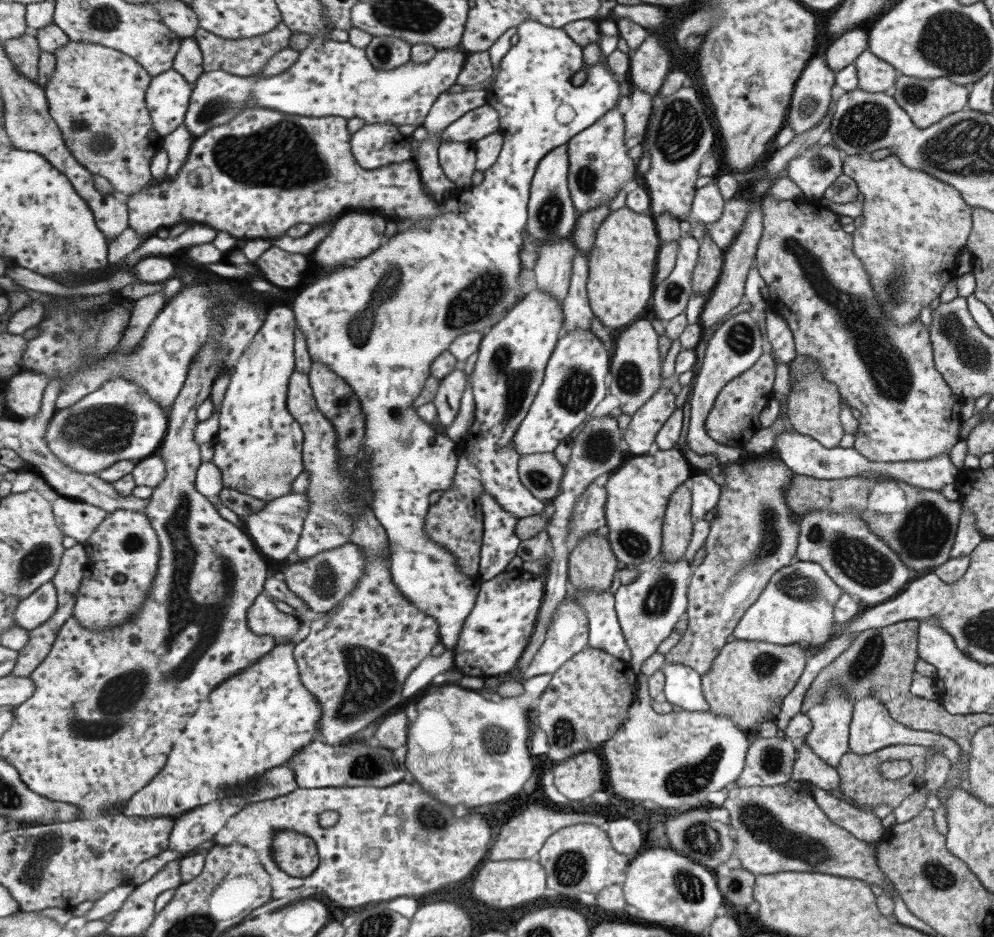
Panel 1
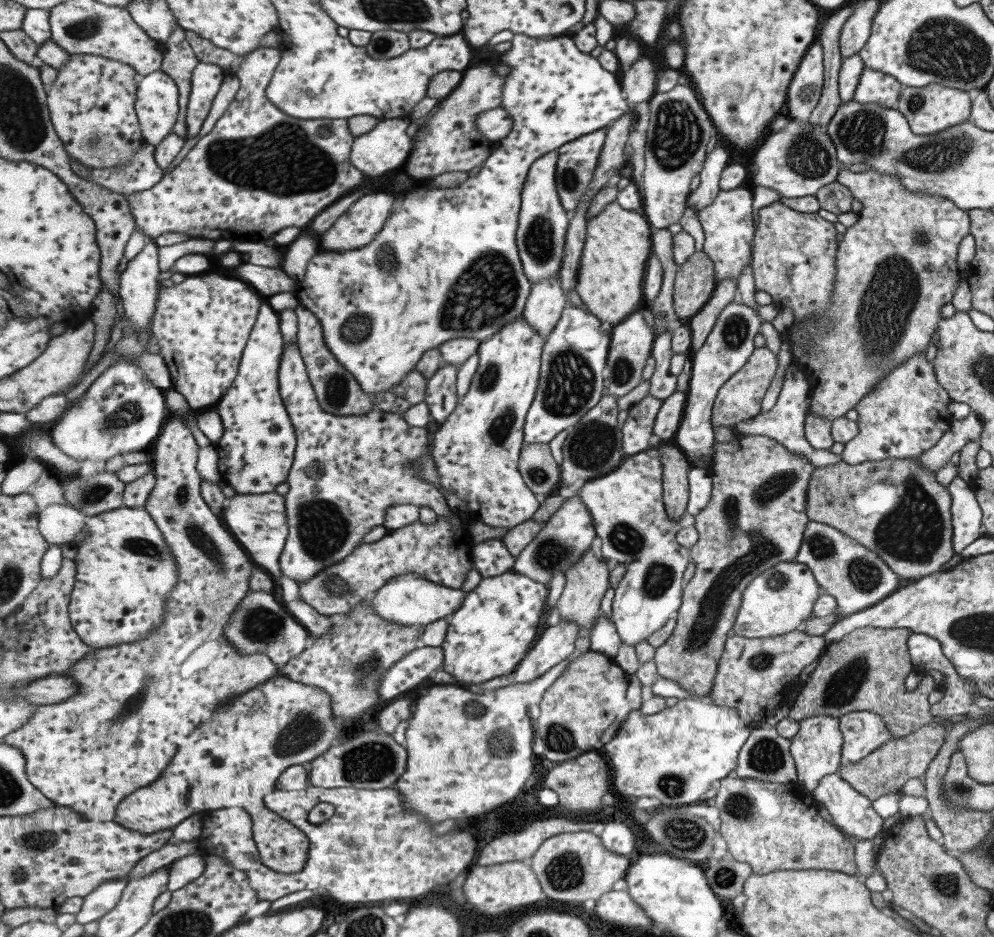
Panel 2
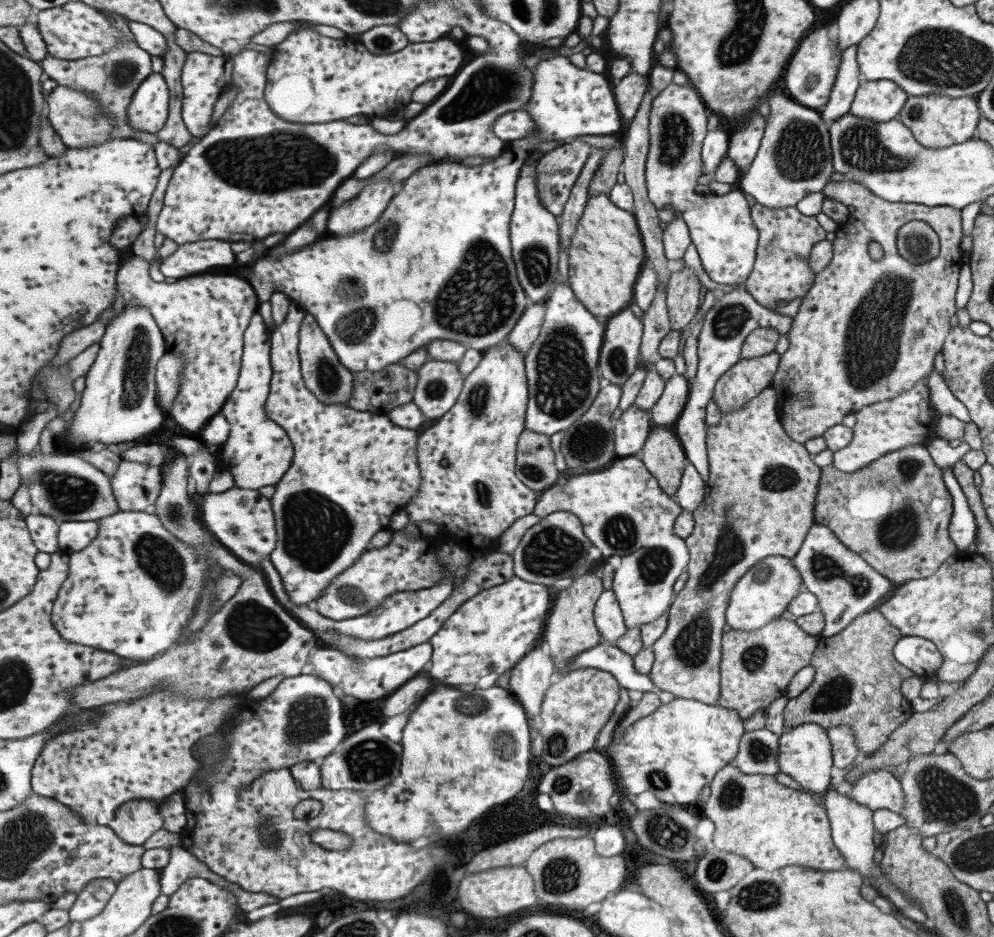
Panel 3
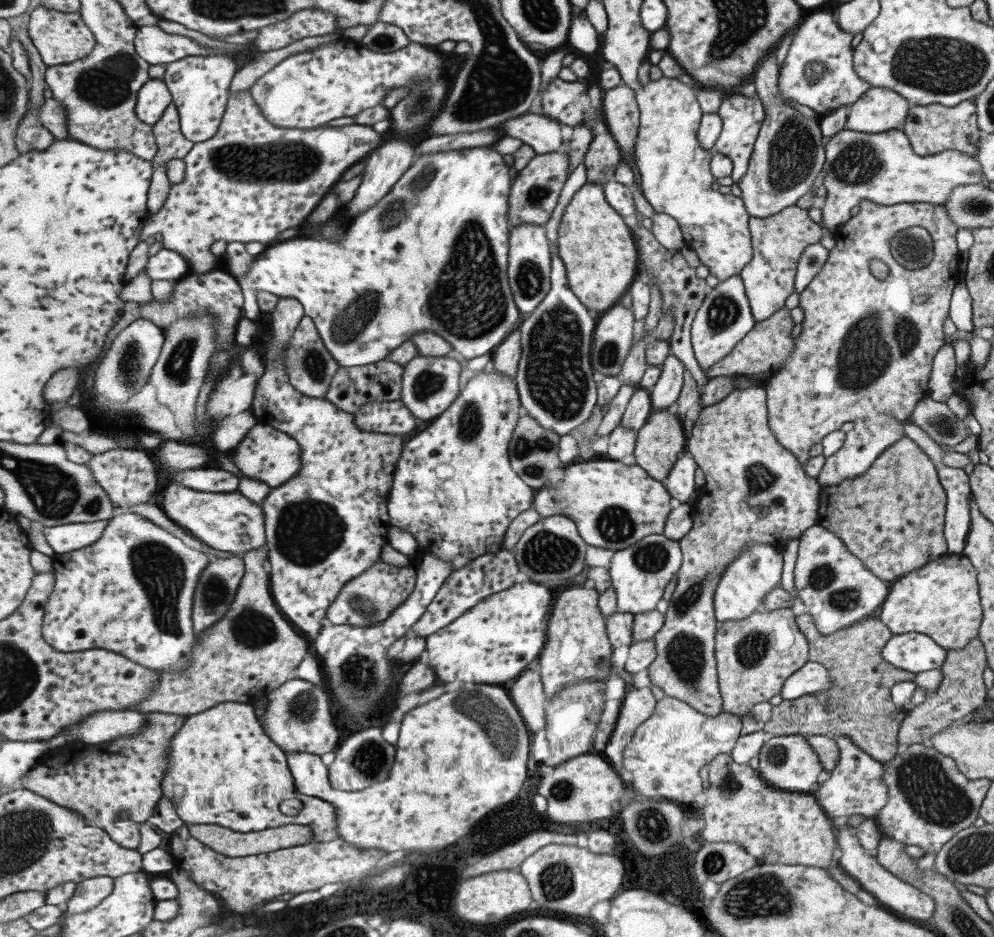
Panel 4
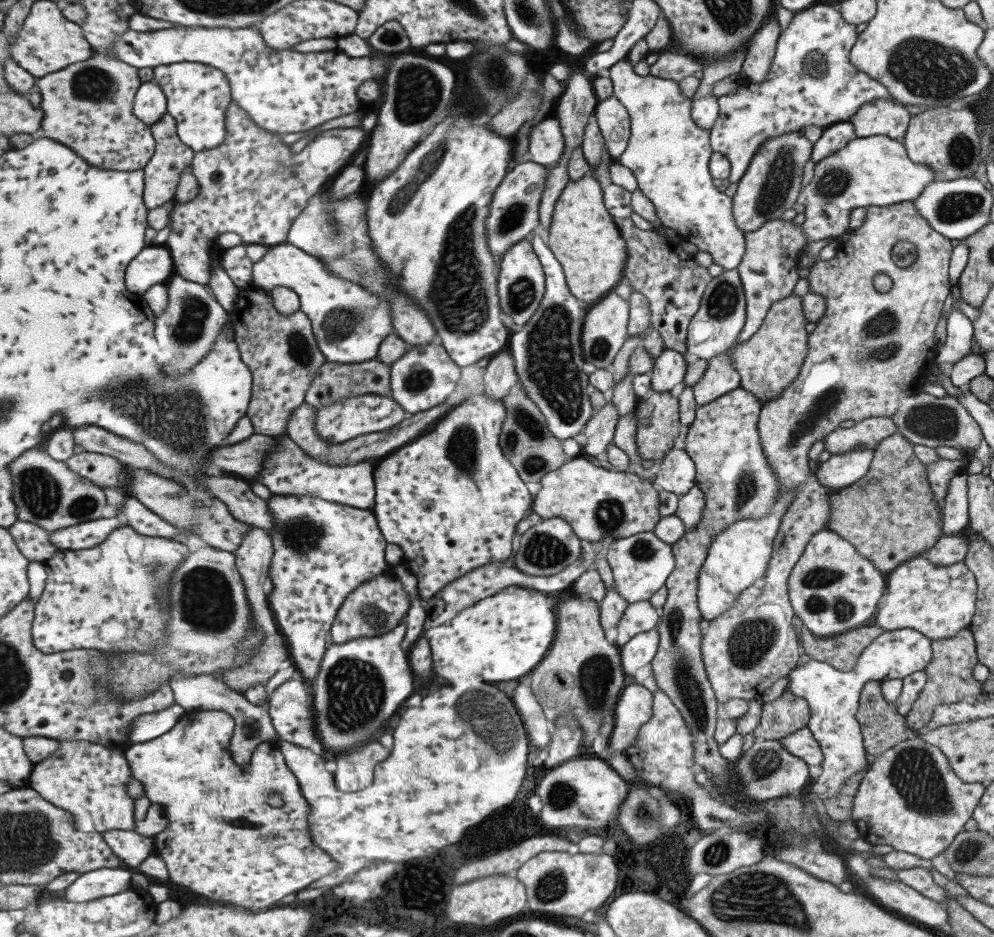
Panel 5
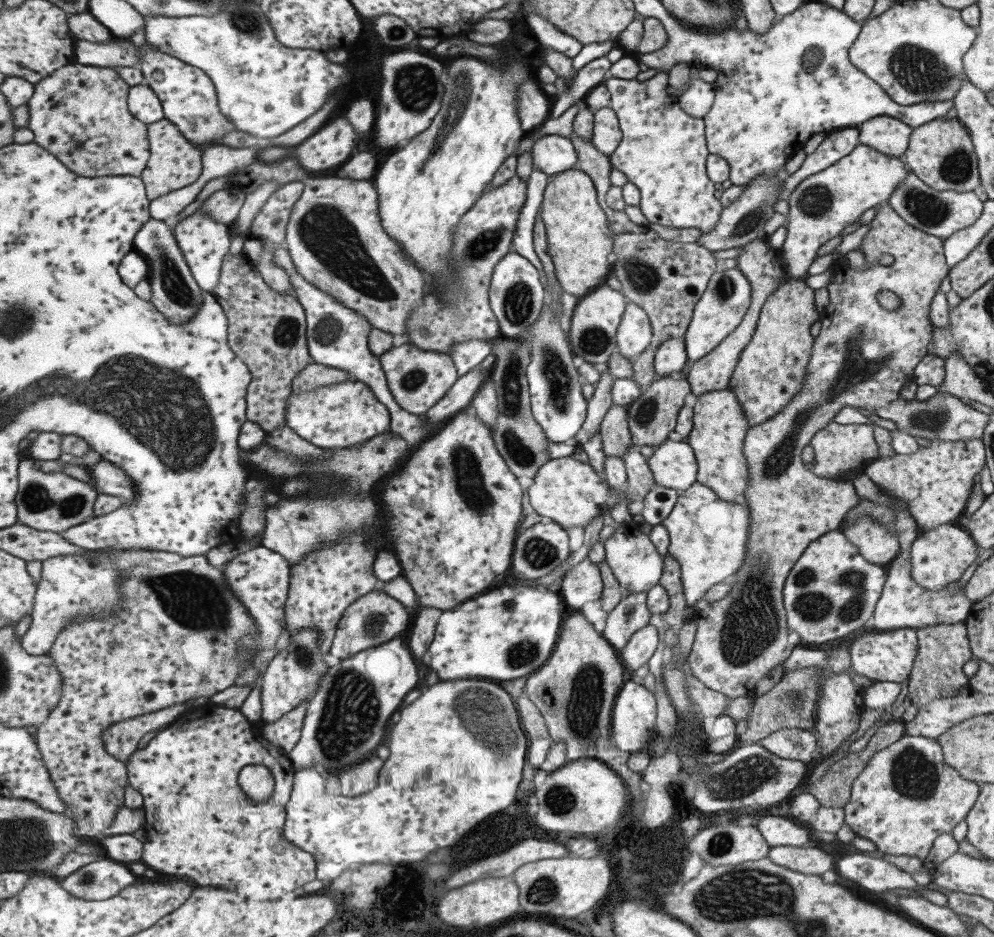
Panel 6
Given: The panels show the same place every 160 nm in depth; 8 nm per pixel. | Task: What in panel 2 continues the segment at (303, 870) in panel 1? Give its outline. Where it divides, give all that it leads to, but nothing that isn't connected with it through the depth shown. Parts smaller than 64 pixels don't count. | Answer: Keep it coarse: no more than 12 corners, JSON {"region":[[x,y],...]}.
{"region":[[276,676],[217,709],[115,821],[153,834],[235,804],[265,866],[310,838],[265,798],[341,744],[331,695]]}

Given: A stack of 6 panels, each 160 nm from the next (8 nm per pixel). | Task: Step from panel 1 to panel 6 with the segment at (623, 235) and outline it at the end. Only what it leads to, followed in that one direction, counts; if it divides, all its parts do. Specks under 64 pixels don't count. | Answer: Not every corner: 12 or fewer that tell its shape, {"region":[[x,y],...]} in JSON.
{"region":[[549,177],[541,212],[563,290],[581,298],[611,272],[614,230],[596,183]]}

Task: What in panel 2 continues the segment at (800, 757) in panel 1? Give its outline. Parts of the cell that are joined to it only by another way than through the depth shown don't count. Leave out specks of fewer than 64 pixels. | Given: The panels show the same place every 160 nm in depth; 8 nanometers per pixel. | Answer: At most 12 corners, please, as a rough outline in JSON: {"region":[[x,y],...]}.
{"region":[[838,773],[811,797],[843,834],[871,840],[885,831],[868,798]]}

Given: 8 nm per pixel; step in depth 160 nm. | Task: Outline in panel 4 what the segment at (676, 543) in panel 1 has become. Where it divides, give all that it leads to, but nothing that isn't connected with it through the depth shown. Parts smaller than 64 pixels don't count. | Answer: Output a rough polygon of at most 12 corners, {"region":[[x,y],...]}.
{"region":[[673,409],[653,411],[633,460],[665,480],[685,436]]}

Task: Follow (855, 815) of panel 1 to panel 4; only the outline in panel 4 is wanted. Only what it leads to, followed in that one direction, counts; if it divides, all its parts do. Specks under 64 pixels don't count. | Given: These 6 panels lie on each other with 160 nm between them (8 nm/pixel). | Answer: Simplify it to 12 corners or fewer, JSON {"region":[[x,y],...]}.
{"region":[[804,735],[772,736],[756,772],[772,789],[810,793],[822,766]]}

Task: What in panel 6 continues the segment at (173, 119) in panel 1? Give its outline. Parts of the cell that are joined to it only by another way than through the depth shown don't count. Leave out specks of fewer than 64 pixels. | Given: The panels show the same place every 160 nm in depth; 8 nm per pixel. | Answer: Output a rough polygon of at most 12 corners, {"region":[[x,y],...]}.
{"region":[[146,83],[132,87],[132,113],[149,125],[166,117]]}

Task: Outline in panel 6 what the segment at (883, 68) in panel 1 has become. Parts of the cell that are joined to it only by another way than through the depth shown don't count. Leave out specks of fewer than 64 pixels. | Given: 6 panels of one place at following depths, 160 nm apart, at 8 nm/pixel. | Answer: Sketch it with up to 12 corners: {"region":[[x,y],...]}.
{"region":[[879,115],[857,125],[858,142],[901,156],[911,127]]}

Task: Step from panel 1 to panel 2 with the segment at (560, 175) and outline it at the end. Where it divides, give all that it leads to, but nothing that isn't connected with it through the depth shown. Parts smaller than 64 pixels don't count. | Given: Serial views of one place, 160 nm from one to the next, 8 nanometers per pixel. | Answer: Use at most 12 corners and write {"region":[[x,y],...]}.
{"region":[[560,150],[535,161],[517,238],[533,284],[564,264],[571,212],[556,174]]}

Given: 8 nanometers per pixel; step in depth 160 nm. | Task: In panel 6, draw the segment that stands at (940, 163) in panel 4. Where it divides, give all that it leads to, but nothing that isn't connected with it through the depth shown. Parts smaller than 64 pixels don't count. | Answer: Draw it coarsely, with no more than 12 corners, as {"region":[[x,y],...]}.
{"region":[[857,143],[786,197],[779,249],[804,280],[817,250],[908,175]]}

